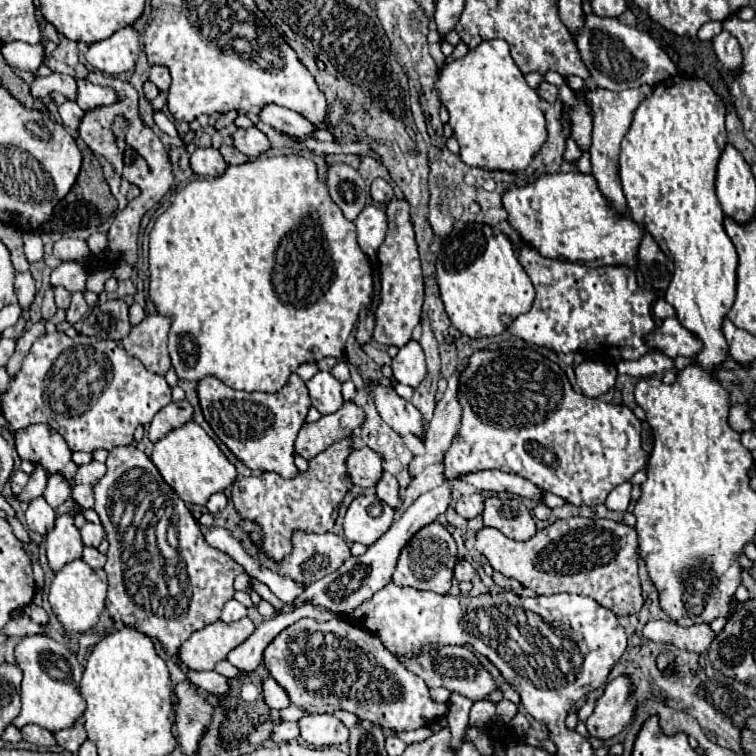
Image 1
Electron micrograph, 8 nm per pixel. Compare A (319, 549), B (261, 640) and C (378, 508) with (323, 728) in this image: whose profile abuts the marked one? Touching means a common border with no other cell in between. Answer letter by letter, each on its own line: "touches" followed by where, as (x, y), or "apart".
A: apart
B: apart
C: apart

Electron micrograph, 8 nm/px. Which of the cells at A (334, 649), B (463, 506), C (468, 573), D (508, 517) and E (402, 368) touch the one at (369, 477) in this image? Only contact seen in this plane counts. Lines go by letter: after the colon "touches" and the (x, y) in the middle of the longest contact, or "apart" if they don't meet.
A: apart
B: apart
C: apart
D: apart
E: apart

